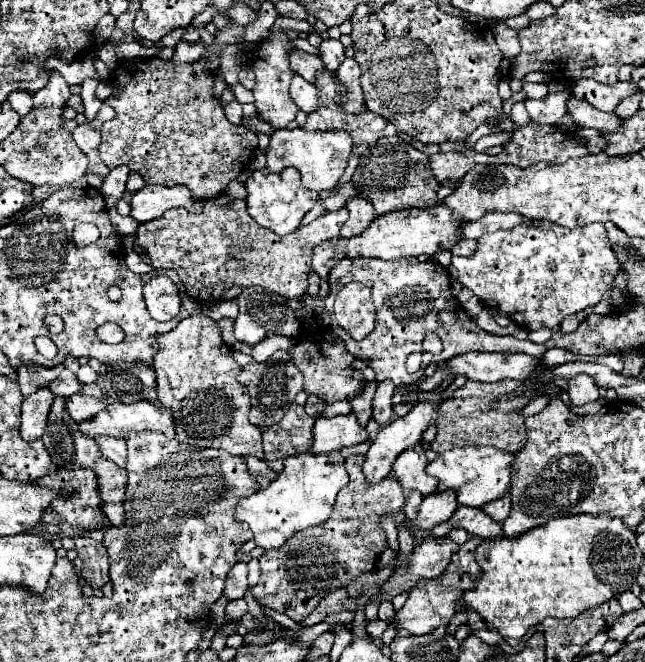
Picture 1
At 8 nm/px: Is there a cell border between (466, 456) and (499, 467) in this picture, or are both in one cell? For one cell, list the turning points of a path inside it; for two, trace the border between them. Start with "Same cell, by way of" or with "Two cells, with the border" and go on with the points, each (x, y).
Same cell, by way of (481, 470)

